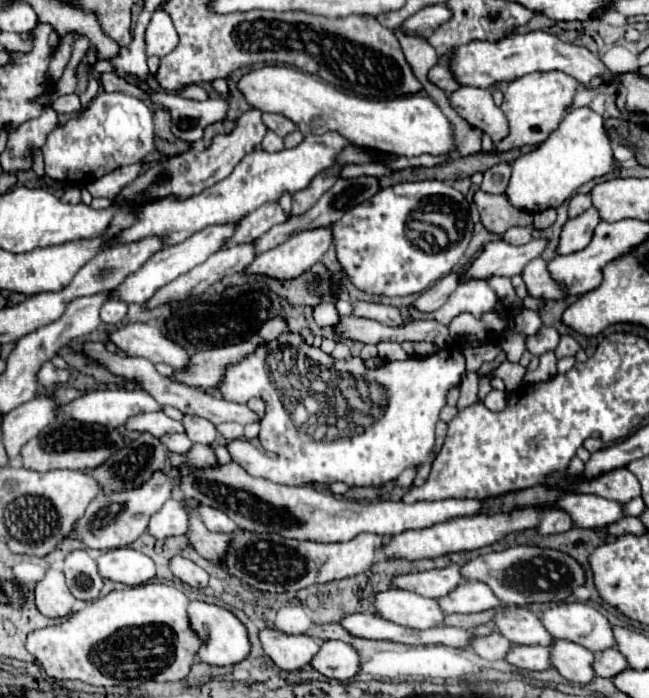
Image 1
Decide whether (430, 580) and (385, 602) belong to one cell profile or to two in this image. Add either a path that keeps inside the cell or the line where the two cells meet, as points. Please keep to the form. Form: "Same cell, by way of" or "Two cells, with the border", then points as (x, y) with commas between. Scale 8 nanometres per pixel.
Two cells, with the border (395, 588), (403, 589), (406, 591), (413, 591), (414, 593), (417, 593), (418, 595), (423, 595), (424, 597), (439, 599)

